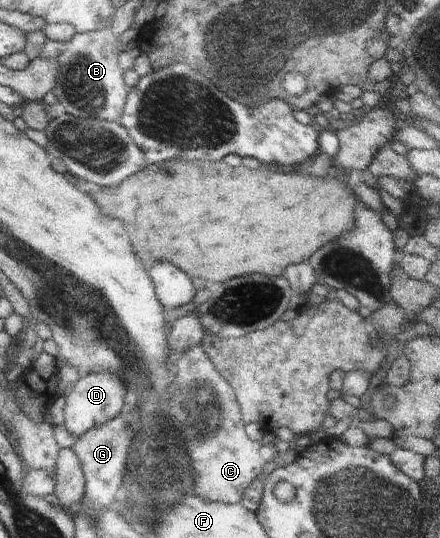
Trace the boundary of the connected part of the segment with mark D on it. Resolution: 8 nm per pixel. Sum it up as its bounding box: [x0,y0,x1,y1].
[64,371,126,438]

